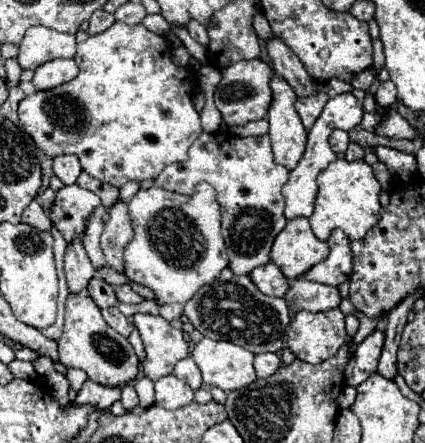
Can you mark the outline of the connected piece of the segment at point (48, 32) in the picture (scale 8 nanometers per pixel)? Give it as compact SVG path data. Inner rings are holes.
M32 26L26 30L24 40L18 46L16 62L20 68L36 70L40 64L52 58L74 58L76 38L46 26Z

